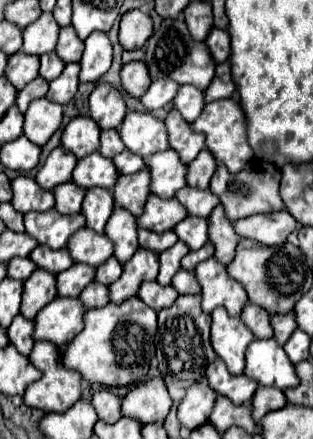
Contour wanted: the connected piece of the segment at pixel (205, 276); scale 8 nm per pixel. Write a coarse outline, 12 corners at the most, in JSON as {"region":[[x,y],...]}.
{"region":[[215,258],[195,268],[203,312],[225,306],[239,316],[249,302],[243,284]]}

